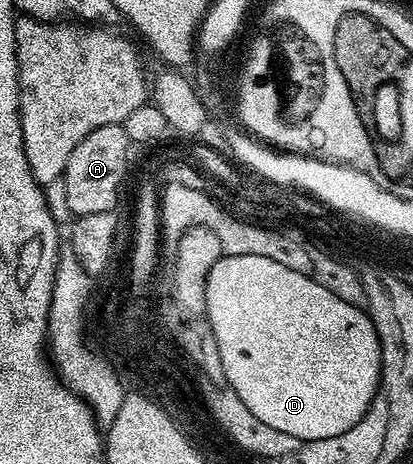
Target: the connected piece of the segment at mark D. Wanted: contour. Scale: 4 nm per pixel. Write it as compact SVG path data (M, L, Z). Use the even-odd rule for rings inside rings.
M226 255L220 256L220 261L206 270L207 283L207 310L205 318L212 327L216 343L220 347L221 367L225 369L226 384L269 427L276 429L284 438L296 437L299 443L313 440L325 440L330 436L341 435L357 423L368 408L371 401L381 389L380 377L382 375L382 347L379 345L378 333L375 324L369 315L358 305L339 299L321 283L315 282L311 275L300 273L298 268L273 263L273 259L261 259L261 255Z

